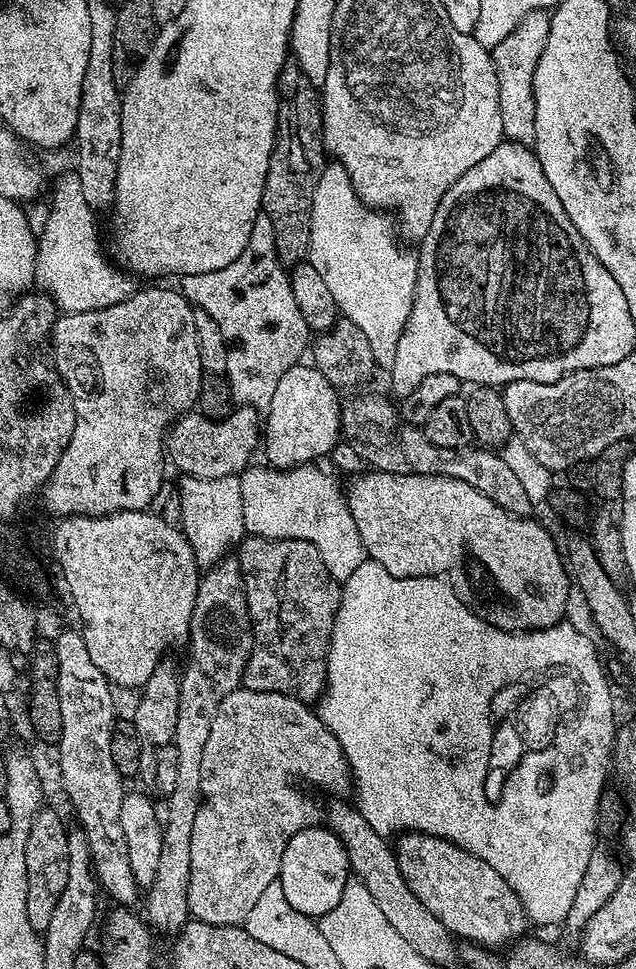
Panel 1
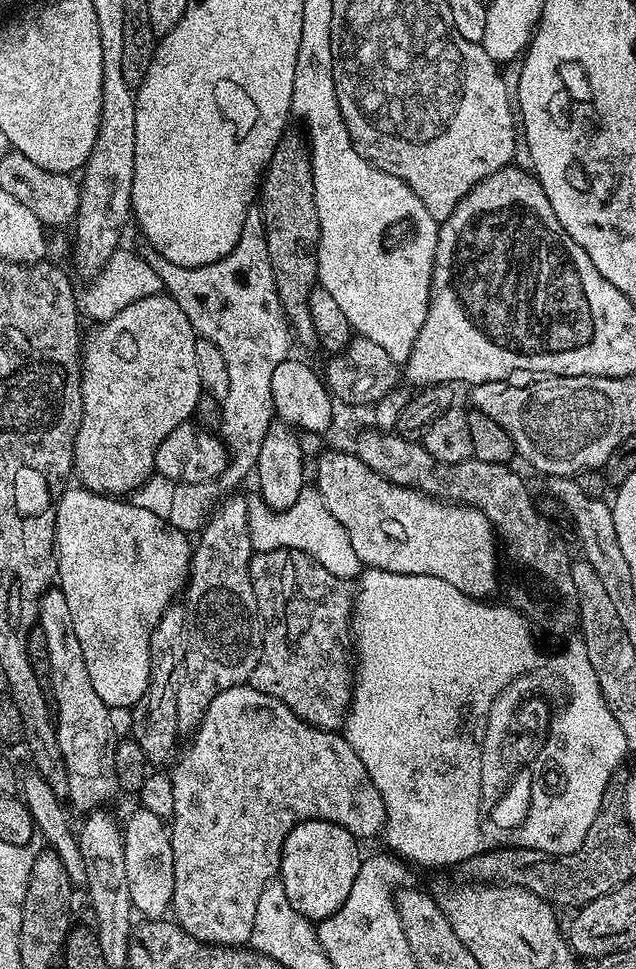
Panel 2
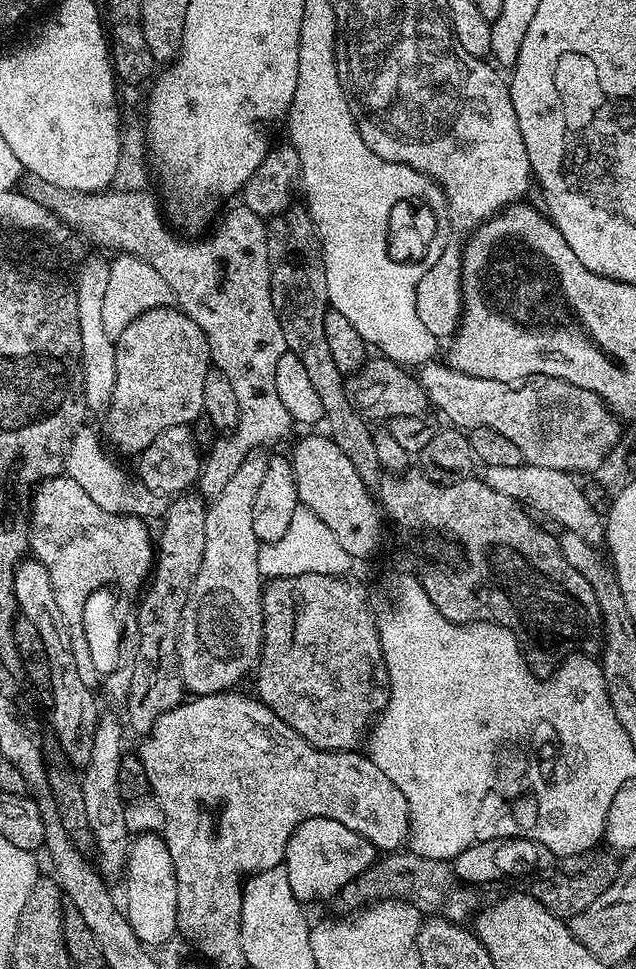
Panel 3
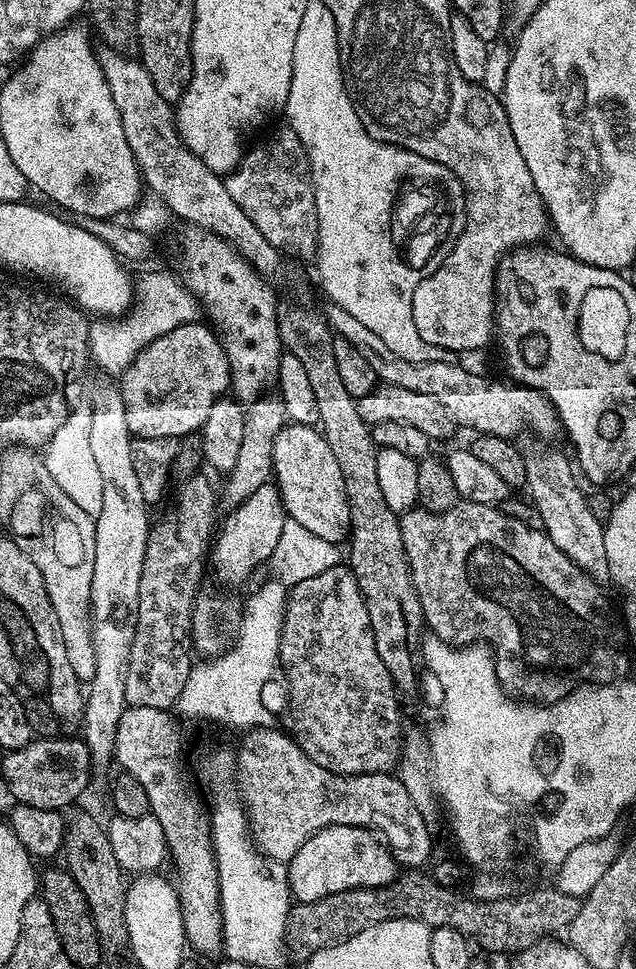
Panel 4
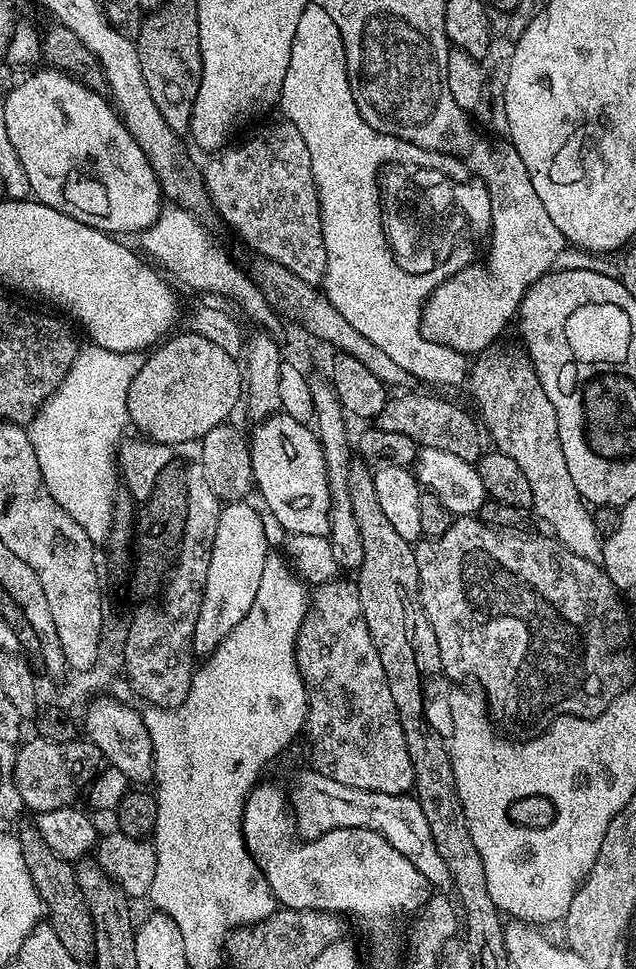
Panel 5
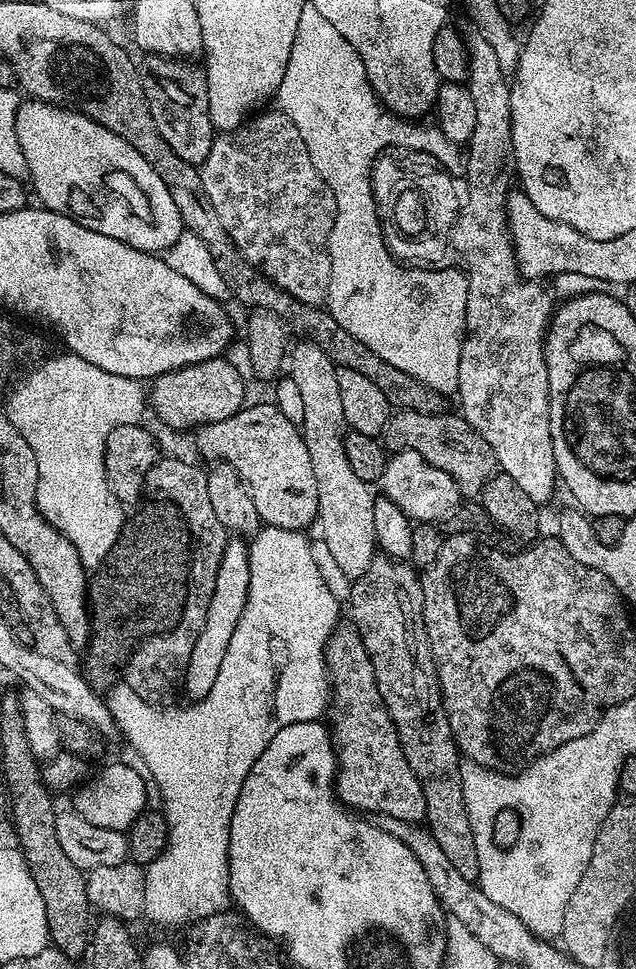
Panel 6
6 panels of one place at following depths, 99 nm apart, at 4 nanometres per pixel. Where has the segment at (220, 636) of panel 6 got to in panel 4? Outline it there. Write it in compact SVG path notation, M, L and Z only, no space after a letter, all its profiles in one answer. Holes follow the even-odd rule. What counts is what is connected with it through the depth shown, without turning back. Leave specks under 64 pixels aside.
M272 482L263 484L258 490L254 490L254 494L250 494L250 498L235 505L229 512L232 513L225 520L223 517L222 527L215 533L214 547L211 549L210 556L214 564L216 560L216 576L222 583L240 584L259 564L264 566L269 563L271 554L274 553L274 548L282 536L286 513L280 492L276 489L275 483Z

